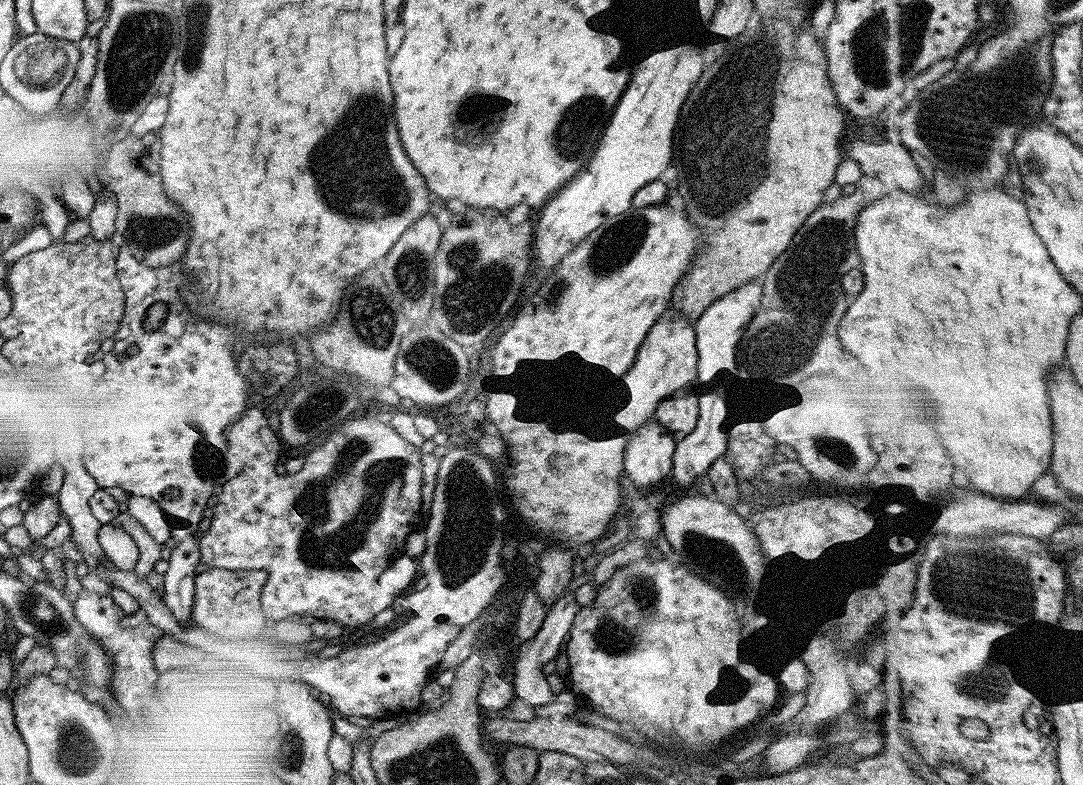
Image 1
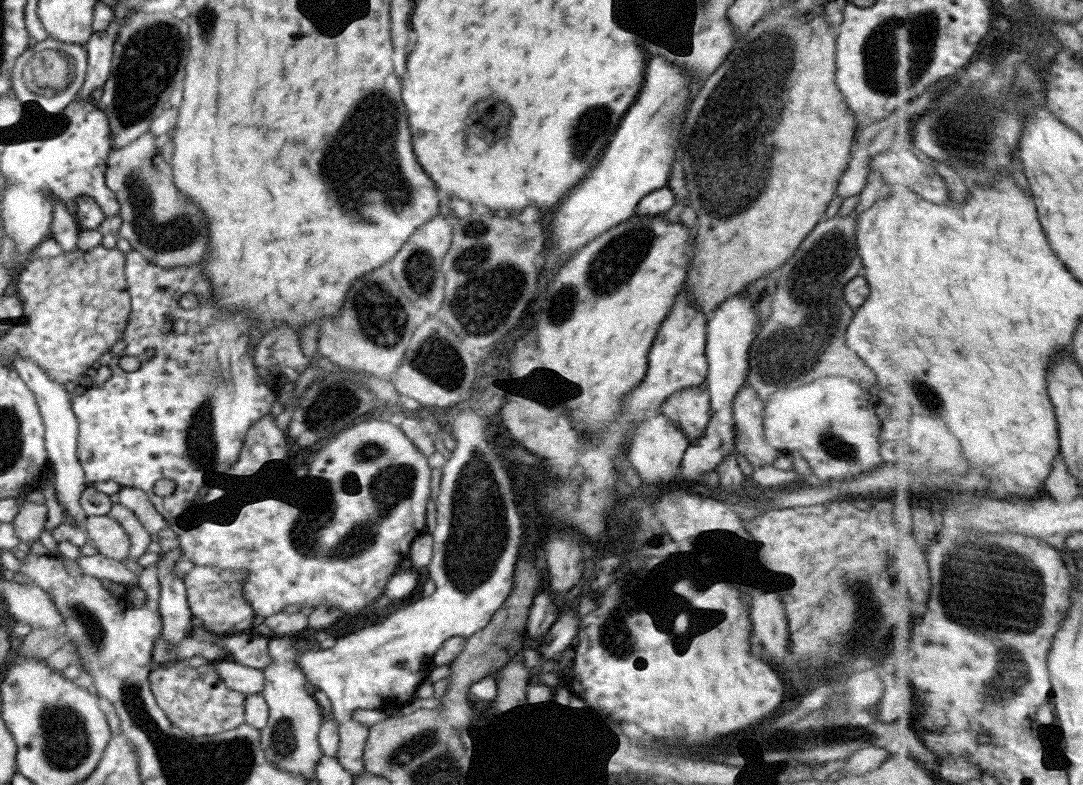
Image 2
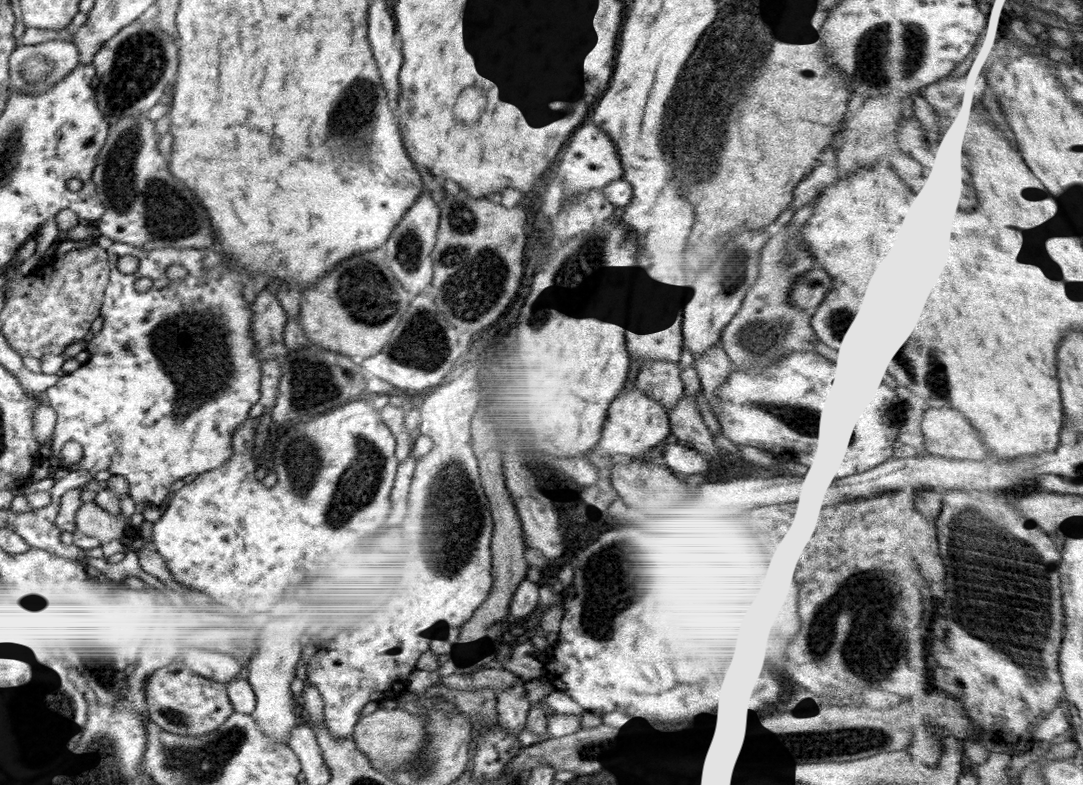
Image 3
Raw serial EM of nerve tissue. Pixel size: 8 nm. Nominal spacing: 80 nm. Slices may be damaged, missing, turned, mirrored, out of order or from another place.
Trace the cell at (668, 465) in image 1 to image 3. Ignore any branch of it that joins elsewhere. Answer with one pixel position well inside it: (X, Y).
(634, 423)

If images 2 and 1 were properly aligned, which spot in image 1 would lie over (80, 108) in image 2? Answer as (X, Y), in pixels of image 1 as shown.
(71, 102)

